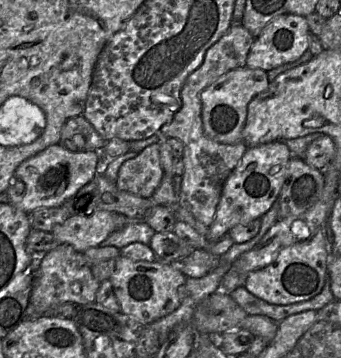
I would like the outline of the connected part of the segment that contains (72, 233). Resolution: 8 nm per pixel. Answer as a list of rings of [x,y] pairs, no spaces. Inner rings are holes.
[[[99,210],[88,216],[79,216],[79,215],[70,216],[64,221],[64,223],[56,225],[51,231],[51,233],[54,235],[57,244],[67,244],[72,246],[76,251],[84,253],[89,248],[100,246],[100,244],[110,234],[118,230],[120,227],[127,225],[128,221],[145,221],[145,220],[128,220],[124,215],[120,213],[108,210]]]

